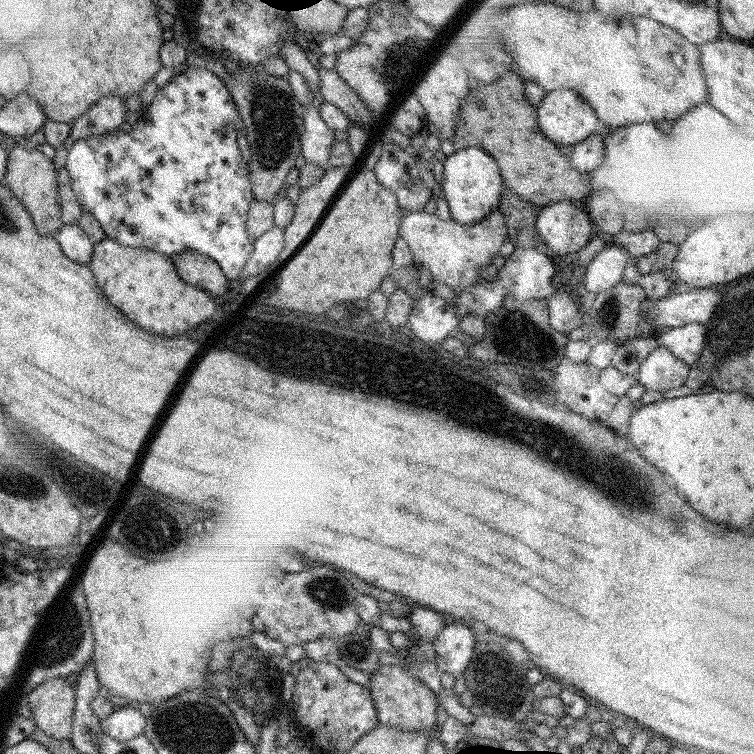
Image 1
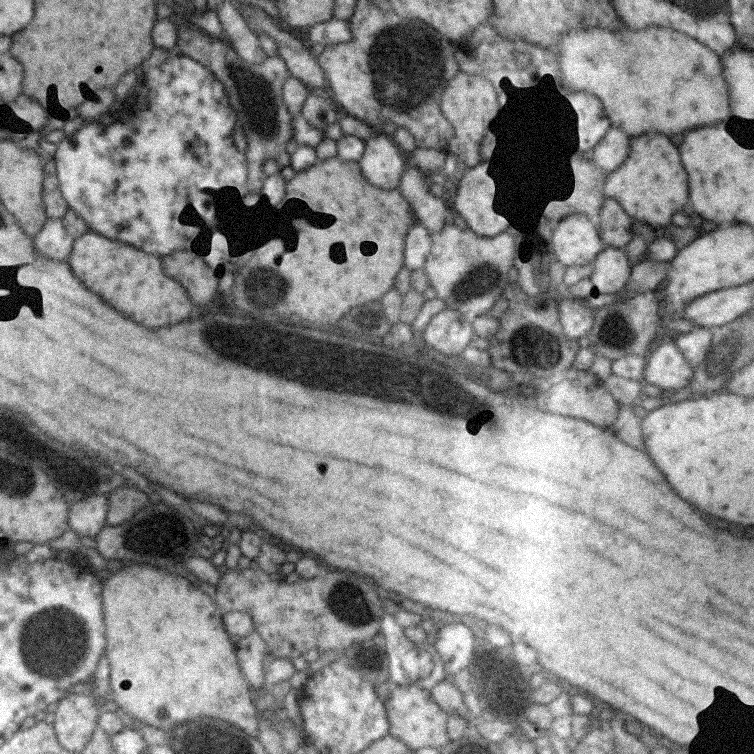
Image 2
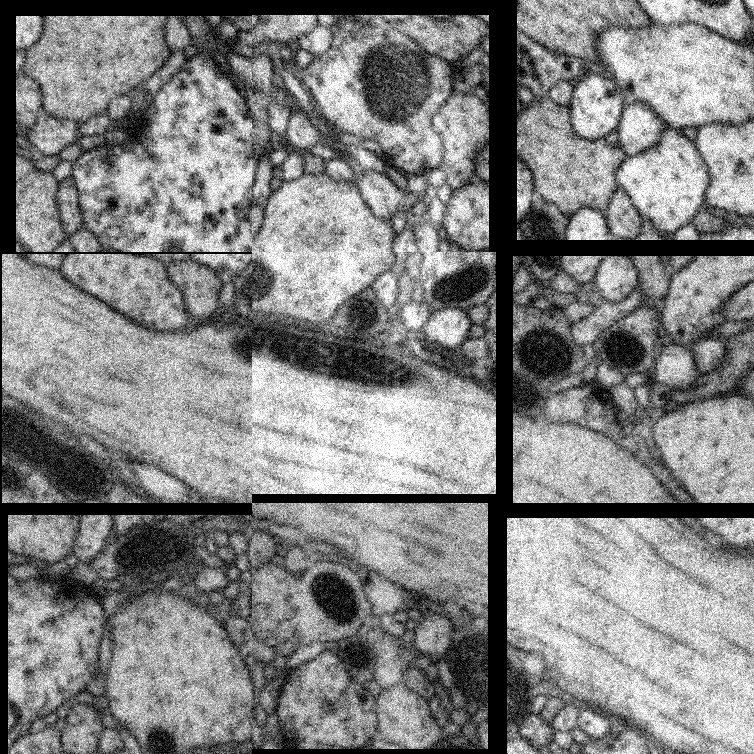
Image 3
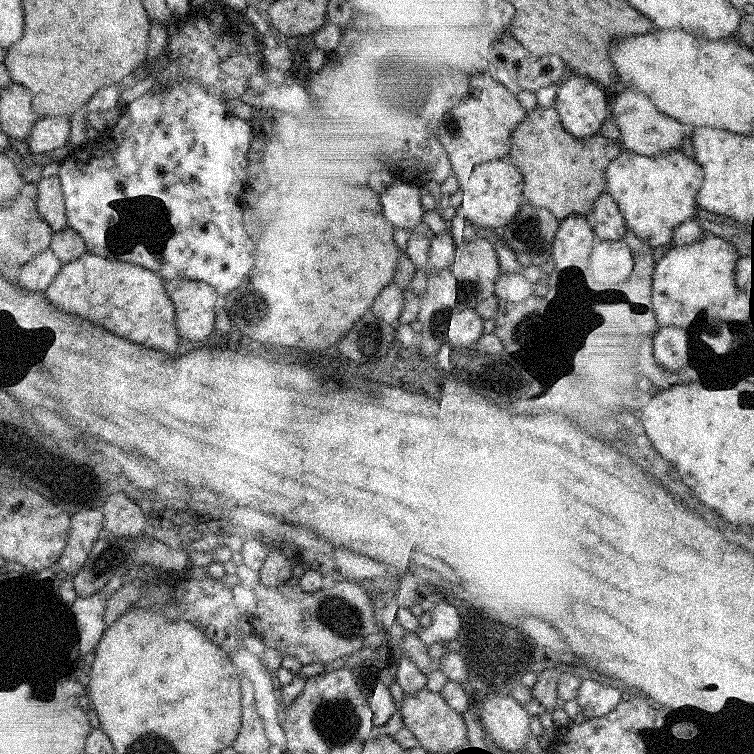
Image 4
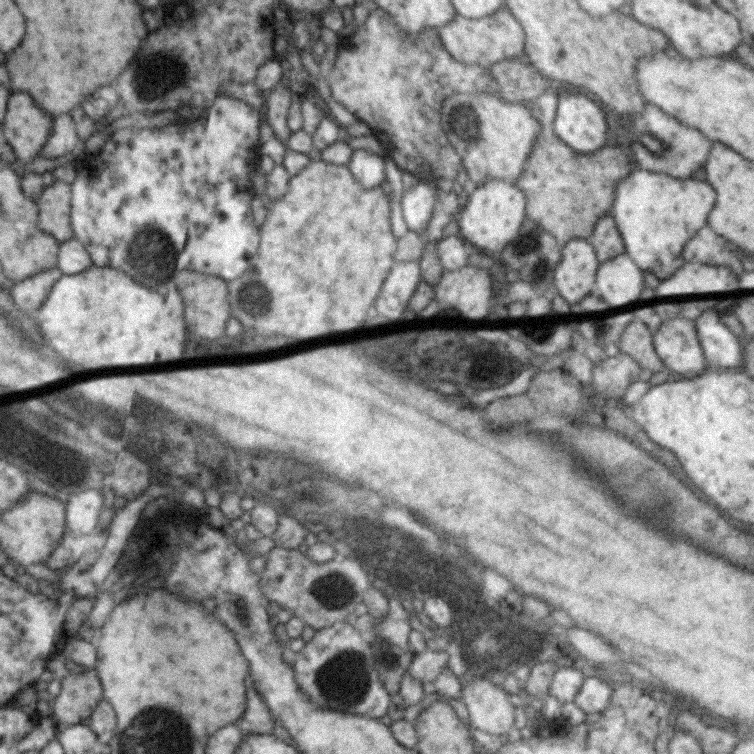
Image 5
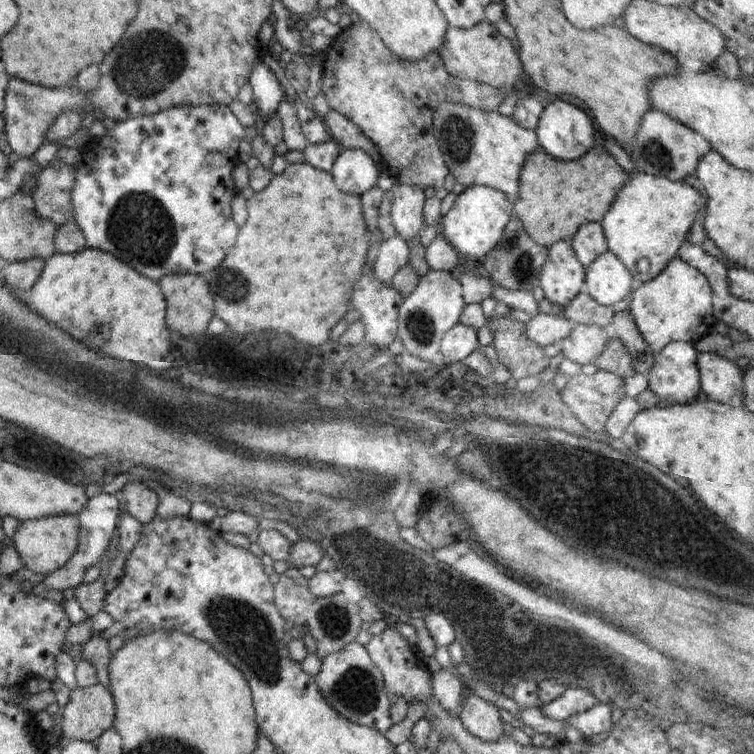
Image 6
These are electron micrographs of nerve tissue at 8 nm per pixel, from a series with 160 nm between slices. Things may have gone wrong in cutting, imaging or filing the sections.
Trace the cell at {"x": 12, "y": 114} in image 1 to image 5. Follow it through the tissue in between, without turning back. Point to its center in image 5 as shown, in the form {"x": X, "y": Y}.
{"x": 64, "y": 138}

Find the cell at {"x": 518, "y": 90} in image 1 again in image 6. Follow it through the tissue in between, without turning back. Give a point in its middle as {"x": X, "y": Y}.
{"x": 556, "y": 198}

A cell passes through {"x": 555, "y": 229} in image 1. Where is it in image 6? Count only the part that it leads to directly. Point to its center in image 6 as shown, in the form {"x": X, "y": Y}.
{"x": 563, "y": 277}

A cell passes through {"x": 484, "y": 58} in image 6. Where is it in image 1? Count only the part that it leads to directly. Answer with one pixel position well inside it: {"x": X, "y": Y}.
{"x": 433, "y": 8}

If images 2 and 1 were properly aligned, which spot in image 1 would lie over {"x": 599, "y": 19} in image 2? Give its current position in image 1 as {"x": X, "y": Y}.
{"x": 582, "y": 9}

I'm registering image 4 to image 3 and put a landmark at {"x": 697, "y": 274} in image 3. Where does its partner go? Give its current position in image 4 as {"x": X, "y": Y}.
{"x": 690, "y": 256}

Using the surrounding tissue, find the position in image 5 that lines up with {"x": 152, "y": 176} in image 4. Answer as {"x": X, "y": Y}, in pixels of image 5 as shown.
{"x": 153, "y": 182}

